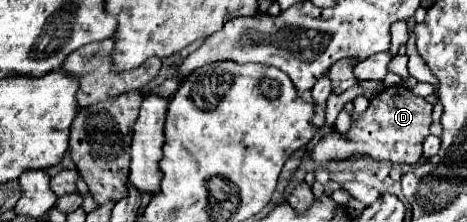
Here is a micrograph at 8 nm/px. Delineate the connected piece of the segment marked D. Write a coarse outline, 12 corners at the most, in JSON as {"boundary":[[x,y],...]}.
{"boundary":[[402,85],[380,91],[348,133],[328,131],[314,165],[368,155],[416,165],[432,105]]}

